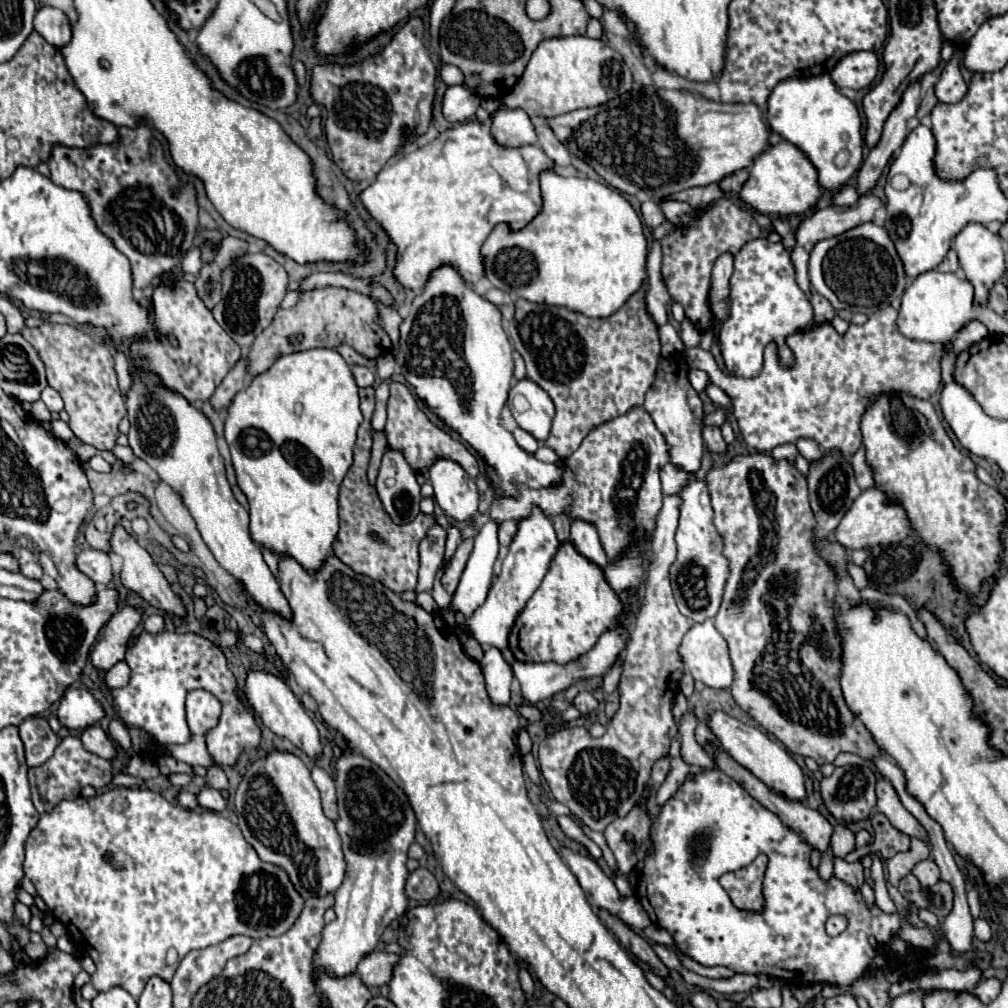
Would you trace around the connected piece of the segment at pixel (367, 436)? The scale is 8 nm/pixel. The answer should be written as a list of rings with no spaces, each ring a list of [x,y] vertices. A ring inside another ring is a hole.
[[[374,388],[360,390],[360,406],[364,414],[364,422],[358,430],[358,440],[354,446],[354,464],[348,470],[342,486],[340,486],[340,532],[334,542],[334,554],[348,564],[354,572],[364,576],[372,576],[380,580],[386,588],[396,594],[416,588],[418,580],[418,544],[424,538],[426,530],[432,526],[432,518],[426,514],[418,514],[418,518],[406,526],[396,526],[382,508],[382,502],[376,490],[368,484],[366,468],[370,460],[370,446],[372,446],[372,426],[370,418],[374,412]]]

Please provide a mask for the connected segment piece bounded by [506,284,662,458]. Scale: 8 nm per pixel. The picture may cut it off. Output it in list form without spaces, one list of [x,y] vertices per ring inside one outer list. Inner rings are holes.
[[[644,284],[642,290],[630,296],[630,300],[614,316],[604,320],[588,318],[588,316],[570,312],[562,306],[534,304],[524,298],[516,300],[516,316],[510,322],[506,332],[512,342],[512,348],[526,362],[528,380],[536,382],[552,398],[556,406],[554,426],[544,444],[556,450],[560,458],[568,458],[572,452],[576,452],[576,448],[582,444],[584,436],[592,432],[592,428],[598,428],[600,424],[606,424],[608,420],[614,420],[616,416],[622,416],[624,412],[644,404],[644,394],[652,386],[658,362],[662,358],[658,326],[650,318],[646,310],[646,302],[644,302],[646,290],[648,290],[648,284]]]

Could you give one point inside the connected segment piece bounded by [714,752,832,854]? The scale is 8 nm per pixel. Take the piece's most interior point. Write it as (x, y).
(811, 826)

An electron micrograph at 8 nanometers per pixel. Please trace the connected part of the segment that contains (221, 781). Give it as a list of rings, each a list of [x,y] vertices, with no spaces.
[[[208,766],[206,768],[206,782],[208,782],[208,786],[212,786],[216,790],[226,790],[226,786],[228,786],[226,774],[218,766]]]

